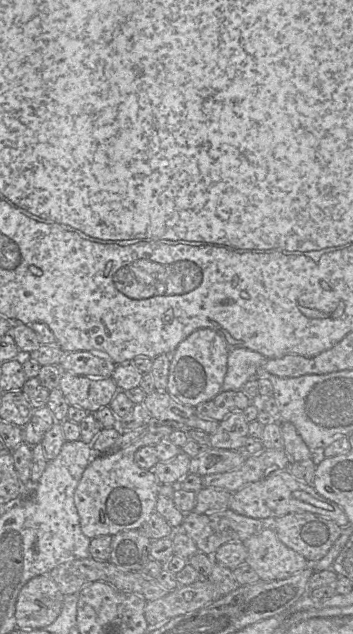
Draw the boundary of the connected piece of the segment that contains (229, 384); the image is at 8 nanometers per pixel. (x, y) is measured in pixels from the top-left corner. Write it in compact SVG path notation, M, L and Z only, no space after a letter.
M247 348L231 349L222 391L242 390L247 381L255 378L262 365L263 357L258 352Z

